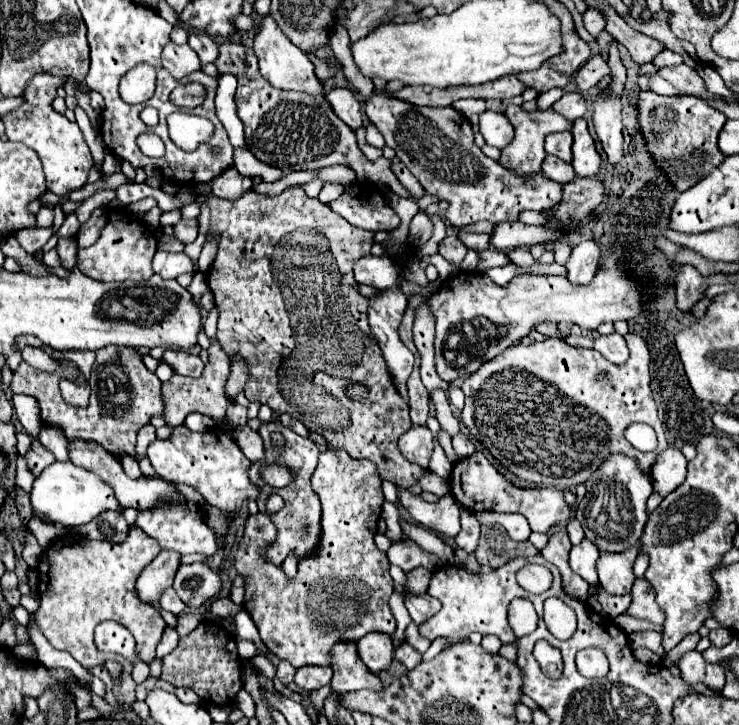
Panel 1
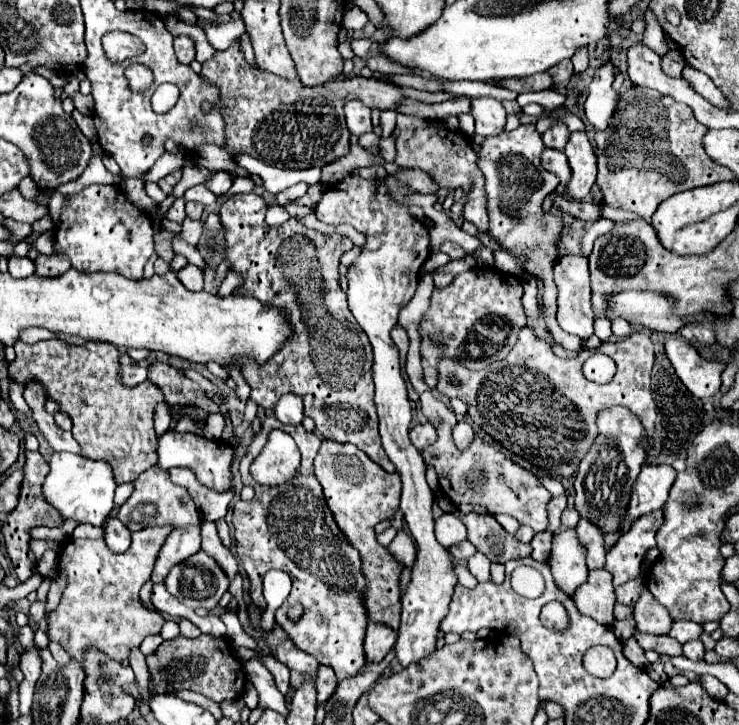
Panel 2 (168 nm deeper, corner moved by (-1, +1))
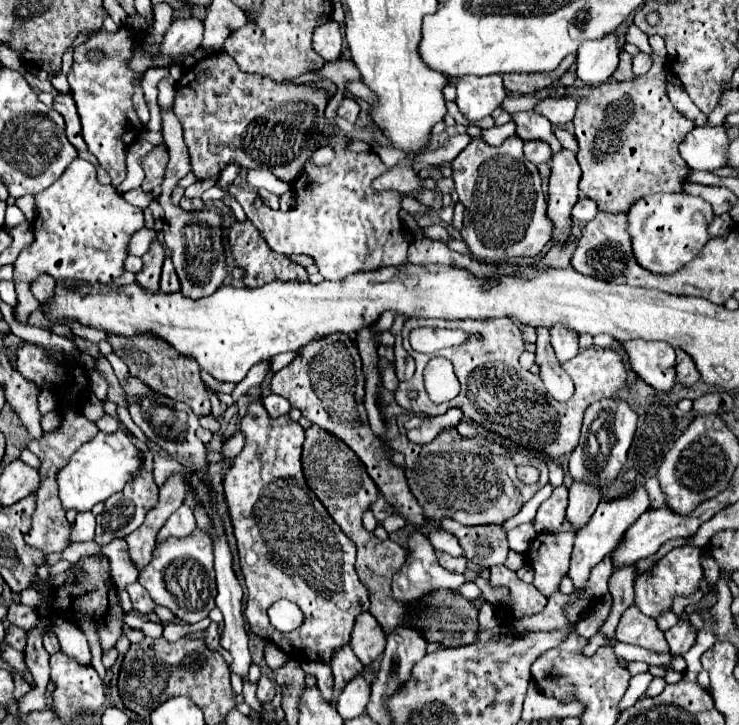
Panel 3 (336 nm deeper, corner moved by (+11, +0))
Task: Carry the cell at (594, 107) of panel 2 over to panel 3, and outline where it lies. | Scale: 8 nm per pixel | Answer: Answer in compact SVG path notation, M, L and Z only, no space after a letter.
M616 34L604 36L604 40L584 42L578 48L578 78L588 86L604 84L618 66L618 52Z

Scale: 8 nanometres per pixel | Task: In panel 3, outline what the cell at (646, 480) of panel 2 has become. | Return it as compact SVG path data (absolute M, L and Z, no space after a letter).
M644 484L636 486L628 494L624 494L622 498L602 500L598 504L598 510L594 512L592 520L580 532L576 532L576 542L574 542L574 552L572 552L572 564L570 564L570 572L568 572L576 590L584 588L584 584L588 580L590 568L596 566L600 560L604 560L604 556L610 554L612 548L616 548L616 544L620 542L620 536L628 530L628 526L632 522L636 522L650 508L650 504L652 502L650 502L650 496L648 496L648 490L644 488Z

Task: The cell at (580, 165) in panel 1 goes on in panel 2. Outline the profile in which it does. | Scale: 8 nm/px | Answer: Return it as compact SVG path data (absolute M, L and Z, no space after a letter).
M584 131L572 133L564 153L572 169L572 177L568 181L566 193L572 199L584 199L596 181L596 155L586 133Z

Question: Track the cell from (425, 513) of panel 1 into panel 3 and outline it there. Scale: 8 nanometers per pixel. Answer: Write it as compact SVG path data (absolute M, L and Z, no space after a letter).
M442 528L430 532L428 538L430 538L430 542L432 542L432 546L434 546L436 550L448 552L450 556L460 556L460 554L462 554L462 548L460 548L456 536L452 536L450 532L446 532L446 530L442 530Z

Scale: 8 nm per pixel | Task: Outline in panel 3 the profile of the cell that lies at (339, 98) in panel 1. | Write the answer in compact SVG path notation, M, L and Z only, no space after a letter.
M344 98L338 106L338 116L348 120L348 122L356 122L358 120L358 112L360 112L360 106L354 98Z

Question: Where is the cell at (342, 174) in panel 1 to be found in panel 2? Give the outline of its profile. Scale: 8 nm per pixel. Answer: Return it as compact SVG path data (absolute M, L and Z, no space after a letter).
M240 155L238 157L238 165L244 167L252 177L260 177L262 185L268 193L276 195L296 183L308 183L314 185L320 181L320 169L306 169L306 171L284 171L284 169L274 169L262 161L256 161L254 157L248 155Z

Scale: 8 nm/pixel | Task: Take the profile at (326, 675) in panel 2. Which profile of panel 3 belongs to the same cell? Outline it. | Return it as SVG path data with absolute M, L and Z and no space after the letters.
M304 662L302 668L304 668L304 674L316 678L316 688L320 690L322 698L328 702L332 698L332 670L330 670L330 666L320 664L320 662Z

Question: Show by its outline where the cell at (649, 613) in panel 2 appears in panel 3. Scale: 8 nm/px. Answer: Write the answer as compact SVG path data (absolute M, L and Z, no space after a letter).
M636 604L624 610L624 616L620 618L620 624L616 628L616 638L654 652L668 652L668 642L656 620L644 616Z

